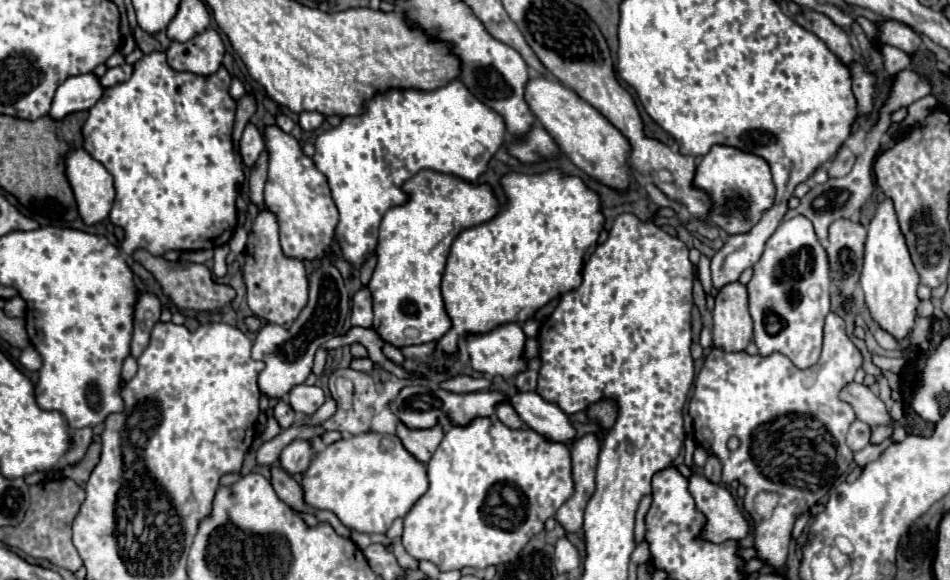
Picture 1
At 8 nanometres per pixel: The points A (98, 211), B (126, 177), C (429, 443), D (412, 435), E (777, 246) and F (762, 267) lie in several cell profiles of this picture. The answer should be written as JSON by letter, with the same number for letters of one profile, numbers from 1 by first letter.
{"A":1,"B":2,"C":3,"D":3,"E":4,"F":4}

